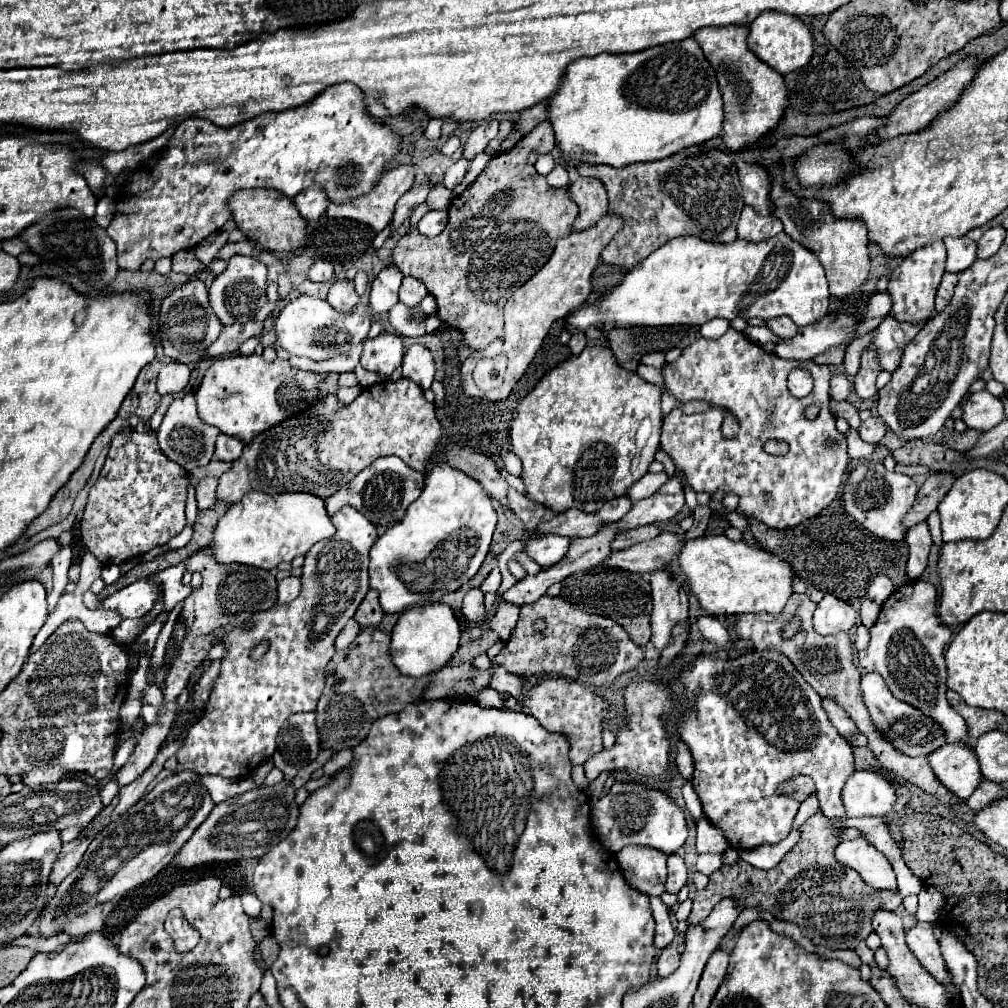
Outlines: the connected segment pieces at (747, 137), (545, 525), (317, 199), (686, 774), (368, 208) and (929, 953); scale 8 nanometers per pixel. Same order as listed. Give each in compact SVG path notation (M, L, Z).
M722 26L698 30L692 38L700 44L704 56L714 66L724 96L724 130L722 138L732 152L748 148L762 140L782 118L788 104L788 92L782 74L760 62L746 46L748 26Z
M572 508L572 510L566 510L564 514L556 514L548 522L542 522L534 534L556 534L556 536L578 538L578 536L592 536L602 526L604 522L600 522L594 514L584 514Z
M310 186L310 188L302 190L302 192L294 198L294 202L296 202L298 212L302 212L302 218L308 220L308 222L318 220L318 218L324 214L326 206L330 204L328 198L324 196L324 192L320 190L320 186Z
M680 742L678 746L678 752L676 752L676 764L678 764L678 770L680 770L680 776L686 781L691 780L694 772L694 761L688 746L684 742Z
M396 166L392 170L388 170L388 174L384 174L380 178L380 182L376 184L376 188L366 194L360 196L354 202L348 204L330 204L326 214L328 216L336 216L336 218L352 218L364 224L370 224L376 232L380 232L394 214L394 206L398 202L398 198L410 190L410 186L414 184L414 172L410 166Z
M916 924L906 932L906 944L912 950L912 954L920 960L920 964L940 982L940 984L950 984L950 976L946 972L944 960L940 956L940 946L936 936L932 934L932 926Z

